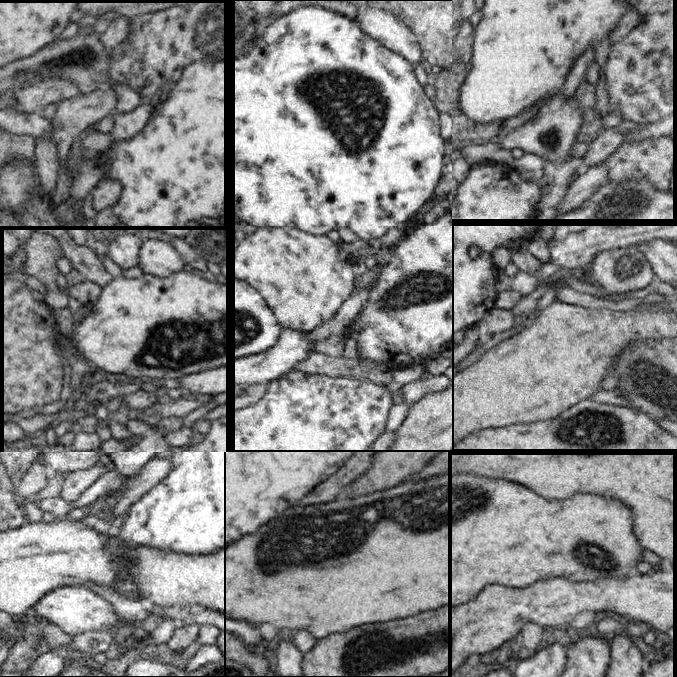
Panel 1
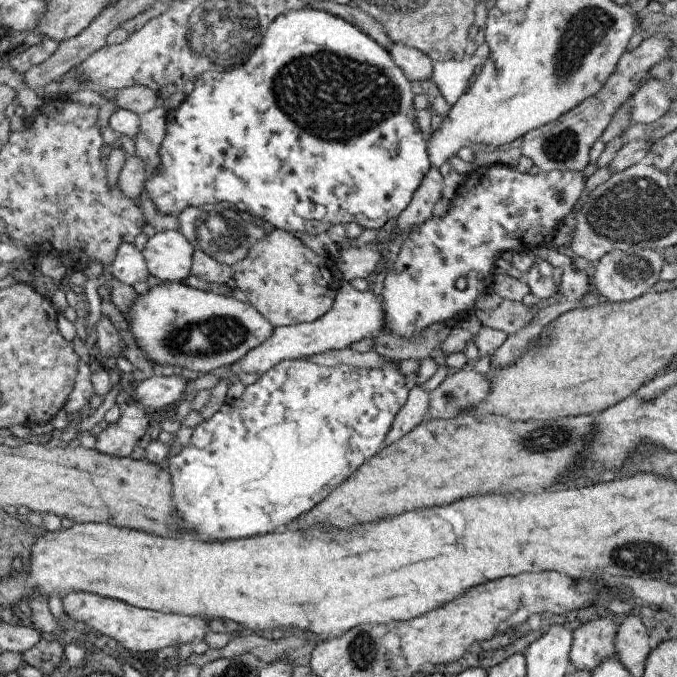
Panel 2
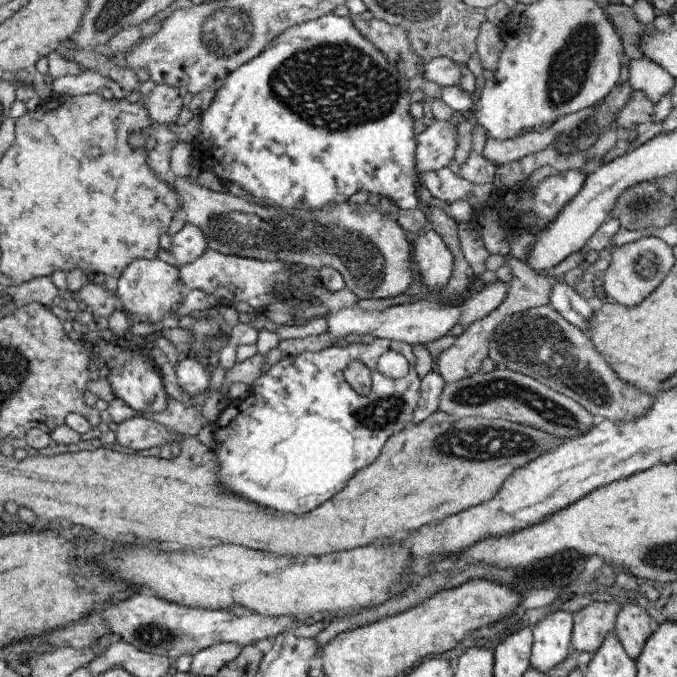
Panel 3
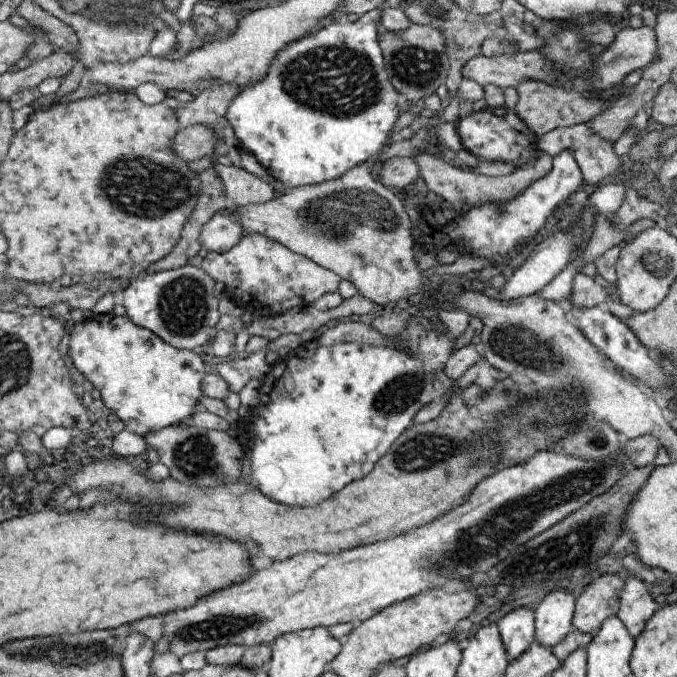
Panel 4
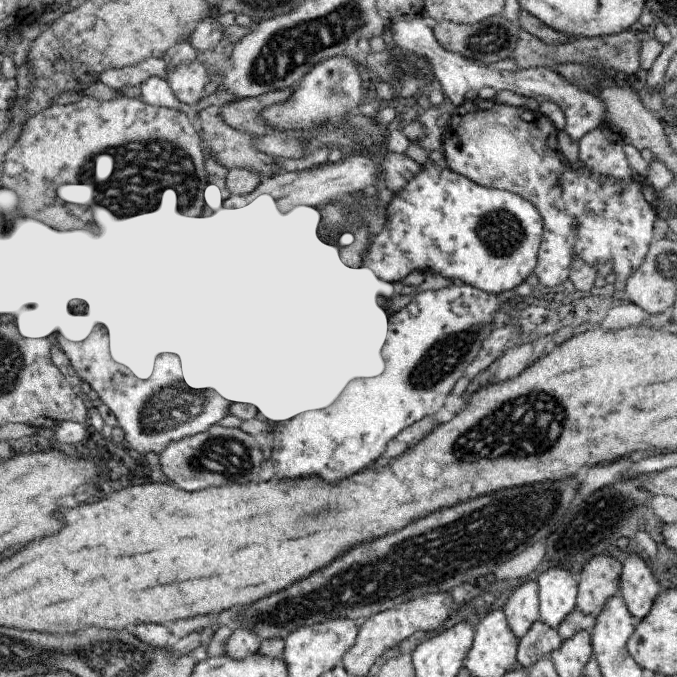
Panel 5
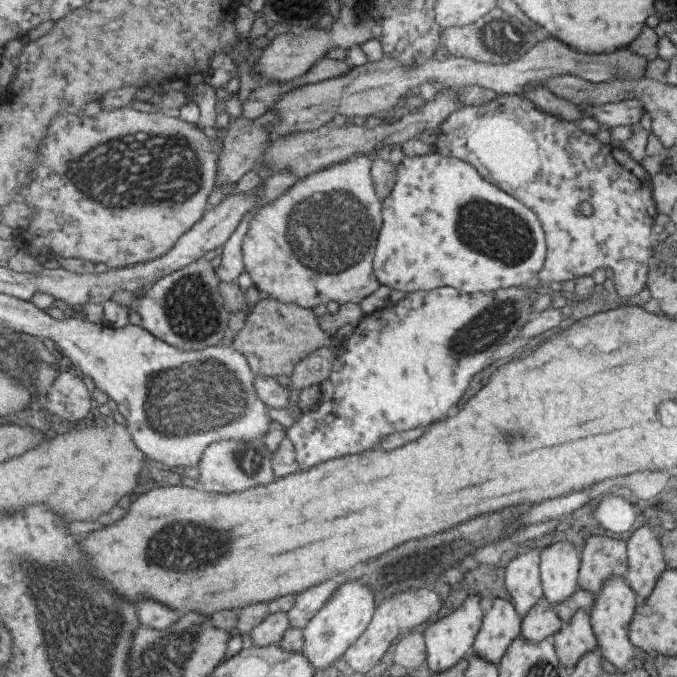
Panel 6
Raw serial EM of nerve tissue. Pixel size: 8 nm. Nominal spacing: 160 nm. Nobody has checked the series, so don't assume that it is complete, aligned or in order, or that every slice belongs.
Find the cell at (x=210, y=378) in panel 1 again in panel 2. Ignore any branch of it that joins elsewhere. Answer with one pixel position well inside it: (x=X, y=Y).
(x=355, y=315)

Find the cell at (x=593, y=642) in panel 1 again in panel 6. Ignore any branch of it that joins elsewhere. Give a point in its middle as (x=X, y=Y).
(x=601, y=557)

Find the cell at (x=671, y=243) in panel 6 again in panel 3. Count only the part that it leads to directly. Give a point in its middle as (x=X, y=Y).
(x=637, y=269)

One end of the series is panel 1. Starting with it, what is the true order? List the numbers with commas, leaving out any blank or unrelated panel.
1, 2, 3, 4, 5, 6

